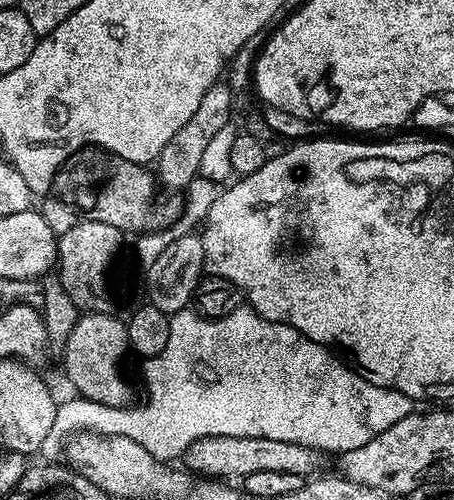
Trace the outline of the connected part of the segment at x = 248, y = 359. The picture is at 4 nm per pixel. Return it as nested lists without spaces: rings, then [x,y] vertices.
[[[187,308],[182,311],[180,316],[173,319],[166,350],[160,352],[157,358],[149,359],[148,364],[143,365],[146,367],[142,370],[142,382],[146,386],[150,385],[150,391],[146,394],[147,402],[142,402],[139,406],[134,406],[135,404],[105,406],[104,404],[96,404],[92,400],[81,396],[73,396],[74,398],[68,399],[66,403],[63,401],[59,405],[56,412],[56,420],[52,424],[52,432],[48,432],[48,436],[42,445],[42,450],[45,453],[54,454],[59,449],[59,453],[67,445],[68,440],[83,432],[89,432],[91,434],[128,436],[128,440],[135,440],[136,444],[140,444],[140,448],[144,448],[144,452],[154,455],[155,460],[163,464],[173,463],[175,461],[174,457],[181,459],[185,447],[191,446],[196,440],[208,436],[266,436],[268,440],[286,438],[288,444],[326,448],[328,454],[330,452],[332,456],[337,456],[348,452],[351,446],[368,444],[369,438],[380,436],[380,432],[385,432],[387,428],[392,428],[392,424],[397,424],[399,420],[404,420],[404,416],[415,413],[416,403],[414,399],[406,398],[404,392],[375,388],[370,382],[365,382],[358,374],[353,373],[349,365],[342,366],[341,360],[334,357],[338,356],[336,356],[333,349],[320,348],[318,343],[311,342],[308,336],[297,333],[292,327],[272,324],[268,319],[258,317],[258,313],[255,310],[239,308],[228,312],[226,318],[204,318],[195,313],[193,309]]]

